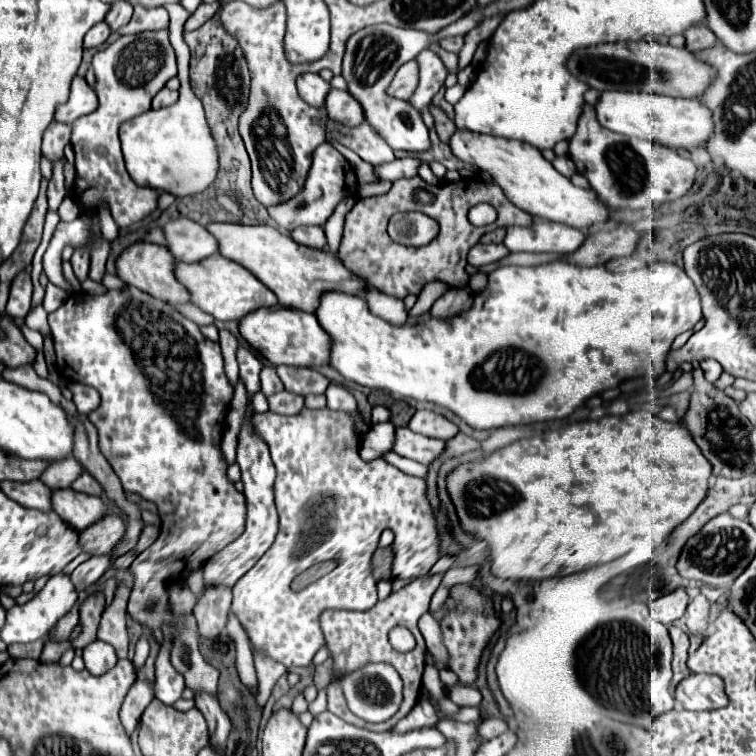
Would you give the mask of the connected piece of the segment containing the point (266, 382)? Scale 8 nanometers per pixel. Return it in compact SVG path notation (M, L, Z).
M265 366L265 368L261 370L261 392L263 392L265 396L271 396L271 394L281 392L281 390L283 390L283 382L279 380L275 368L273 368L273 366Z

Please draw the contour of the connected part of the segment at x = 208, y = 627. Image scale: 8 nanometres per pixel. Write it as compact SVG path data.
M209 586L203 598L195 604L193 614L199 624L201 638L219 636L225 630L231 606L231 588Z

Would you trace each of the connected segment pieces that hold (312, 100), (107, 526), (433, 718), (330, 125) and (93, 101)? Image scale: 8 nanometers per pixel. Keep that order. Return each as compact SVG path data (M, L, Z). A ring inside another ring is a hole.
M303 74L297 80L297 90L299 90L299 96L307 104L319 108L325 104L325 96L329 92L329 82L325 82L319 74Z
M117 514L103 516L99 524L93 524L91 528L79 532L79 544L91 556L109 554L113 544L123 536L123 532L125 532L125 524Z
M419 702L407 714L407 718L403 718L397 723L393 731L405 733L415 730L415 728L435 728L439 722L441 722L441 714L429 702Z
M327 118L325 122L325 140L339 142L347 146L355 154L359 154L369 164L387 164L395 160L393 150L385 144L383 138L375 134L375 130L365 122L359 128L347 128L345 124L335 124L335 120Z
M75 76L71 84L71 94L65 104L59 104L55 110L55 120L71 124L79 116L91 114L97 108L97 94L95 90L85 82L85 78Z

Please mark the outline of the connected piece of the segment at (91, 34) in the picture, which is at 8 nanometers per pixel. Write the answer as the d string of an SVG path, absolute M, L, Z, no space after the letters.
M101 22L101 24L97 24L93 30L89 30L87 34L85 34L85 40L83 40L83 46L85 48L97 48L97 46L101 46L107 38L109 38L109 26L105 24L105 22Z

